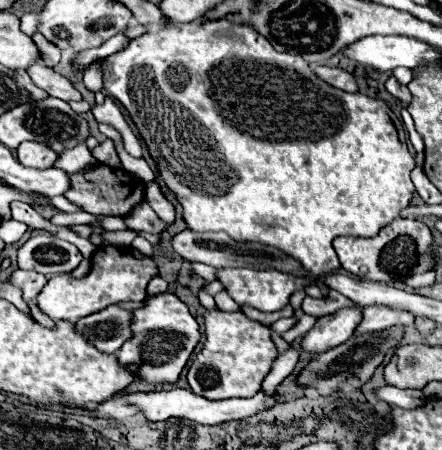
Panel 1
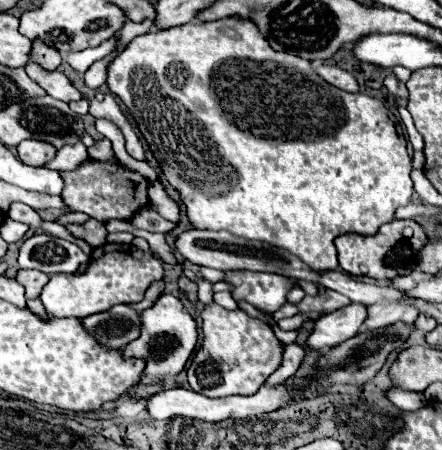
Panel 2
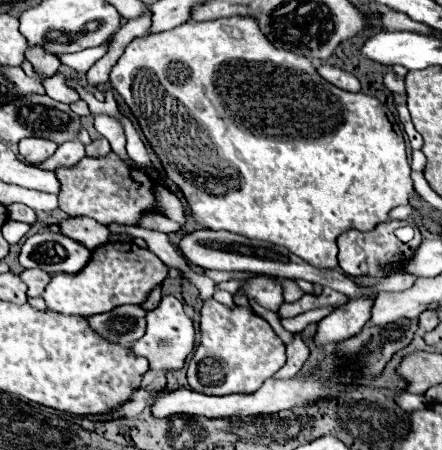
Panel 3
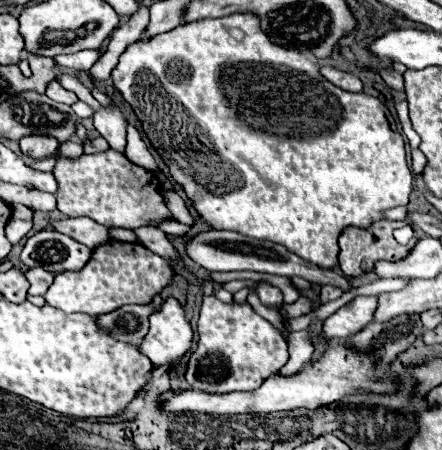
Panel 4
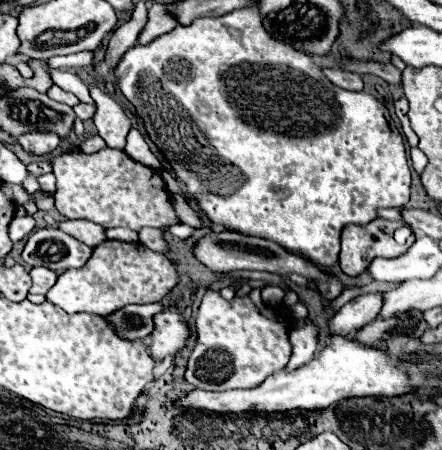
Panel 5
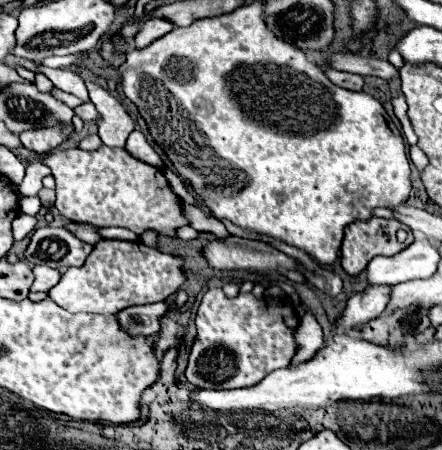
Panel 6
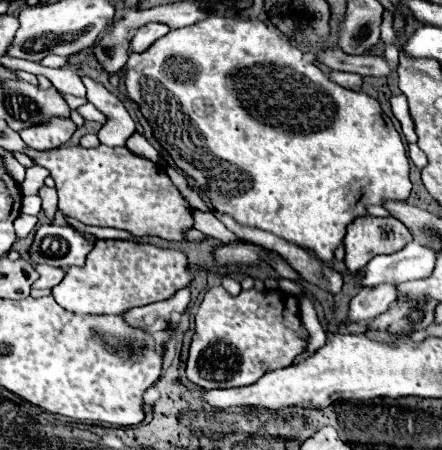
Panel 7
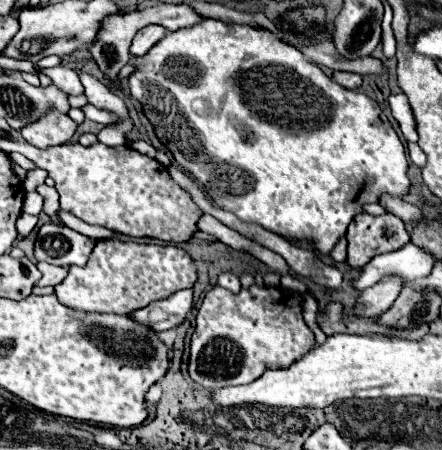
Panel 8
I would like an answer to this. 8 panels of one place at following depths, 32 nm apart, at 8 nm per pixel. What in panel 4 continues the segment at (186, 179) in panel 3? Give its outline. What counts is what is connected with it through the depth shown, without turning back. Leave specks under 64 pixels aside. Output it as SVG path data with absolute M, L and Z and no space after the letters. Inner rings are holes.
M236 12L224 18L206 18L192 24L180 24L174 30L154 36L148 42L134 42L120 56L118 66L112 70L112 80L114 86L122 92L122 96L130 102L150 142L168 164L170 176L184 186L184 192L194 202L198 216L202 216L202 220L206 220L216 230L236 230L244 236L272 240L320 268L334 268L338 264L340 250L338 236L346 226L368 228L368 224L382 218L384 210L408 204L412 192L412 174L406 162L404 140L398 132L390 128L390 122L386 118L386 106L378 98L360 92L362 82L356 74L342 72L330 66L318 68L302 52L272 44L268 34L260 30L260 18L254 12Z

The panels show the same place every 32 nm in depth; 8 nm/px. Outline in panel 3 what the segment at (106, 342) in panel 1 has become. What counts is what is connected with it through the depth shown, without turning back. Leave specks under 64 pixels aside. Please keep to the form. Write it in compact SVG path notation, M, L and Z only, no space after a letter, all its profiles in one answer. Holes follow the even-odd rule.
M120 306L108 314L98 314L90 318L92 328L106 336L106 340L118 344L134 344L144 336L146 330L146 308L142 306Z

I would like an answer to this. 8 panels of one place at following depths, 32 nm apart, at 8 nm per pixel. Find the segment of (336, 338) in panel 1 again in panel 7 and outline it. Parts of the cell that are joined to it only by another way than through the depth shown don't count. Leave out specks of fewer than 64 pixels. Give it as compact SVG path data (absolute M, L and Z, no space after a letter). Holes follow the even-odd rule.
M378 284L372 288L362 288L356 298L350 302L348 320L374 320L390 308L398 296L396 284Z

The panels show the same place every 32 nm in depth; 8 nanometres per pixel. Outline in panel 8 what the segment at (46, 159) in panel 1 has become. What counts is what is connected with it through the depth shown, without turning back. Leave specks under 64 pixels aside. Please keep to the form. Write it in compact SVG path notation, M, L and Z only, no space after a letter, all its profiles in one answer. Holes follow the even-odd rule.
M50 110L44 116L40 116L40 120L26 124L20 132L24 140L34 144L36 148L48 148L68 142L74 136L76 128L78 124L70 116L58 110Z

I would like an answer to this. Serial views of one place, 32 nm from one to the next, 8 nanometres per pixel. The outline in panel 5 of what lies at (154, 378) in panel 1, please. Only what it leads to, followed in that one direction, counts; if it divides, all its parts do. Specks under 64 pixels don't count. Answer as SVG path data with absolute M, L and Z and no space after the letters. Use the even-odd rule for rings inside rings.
M168 306L162 314L154 316L154 324L154 332L148 336L148 352L154 360L164 360L168 354L178 354L186 346L190 332L176 306Z

